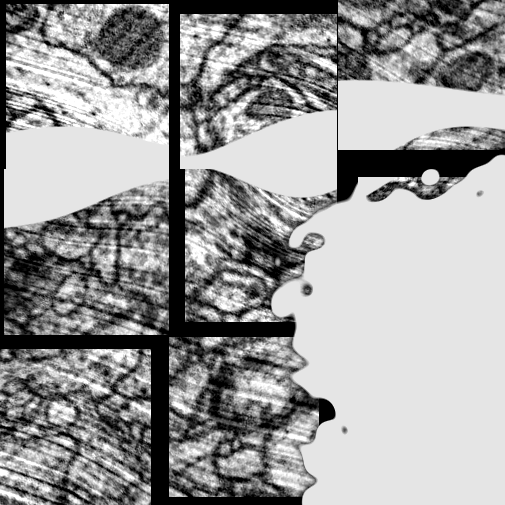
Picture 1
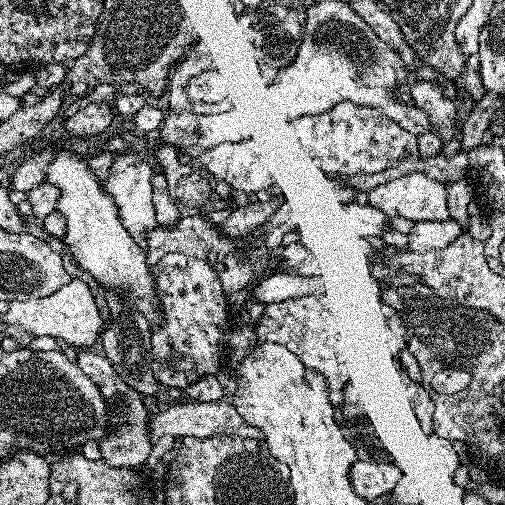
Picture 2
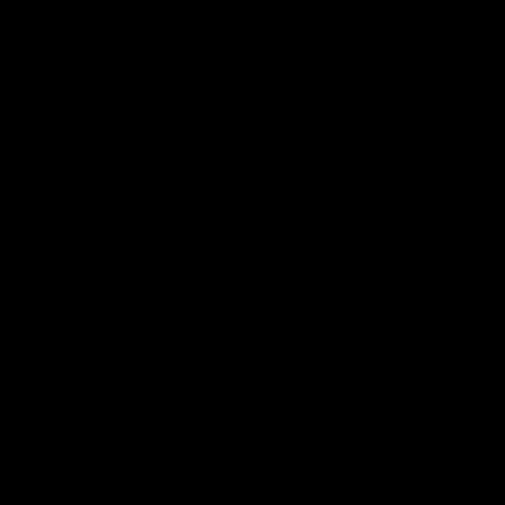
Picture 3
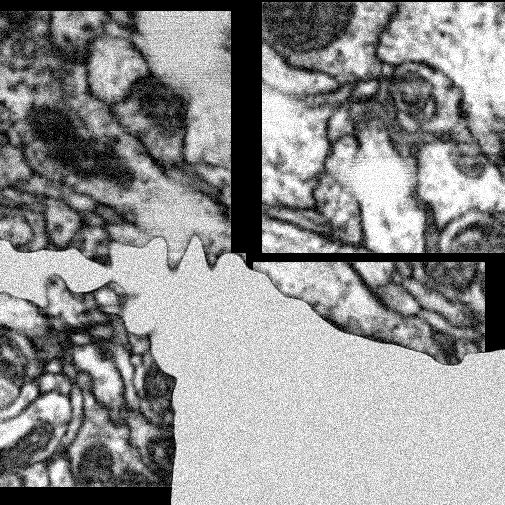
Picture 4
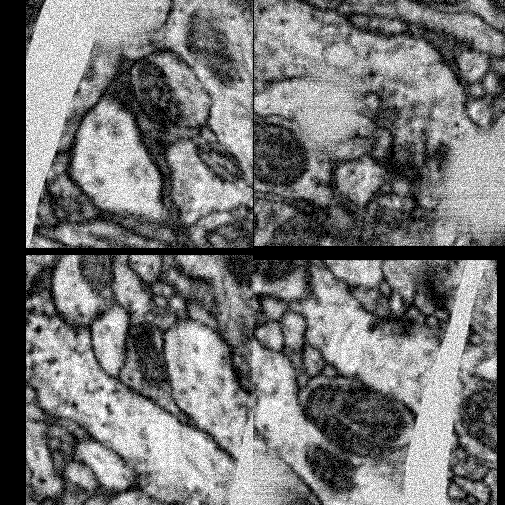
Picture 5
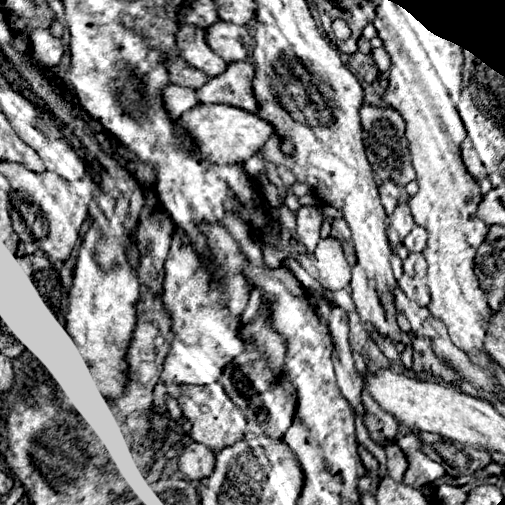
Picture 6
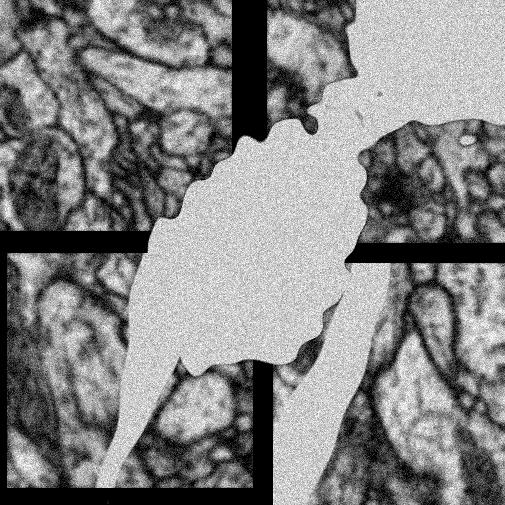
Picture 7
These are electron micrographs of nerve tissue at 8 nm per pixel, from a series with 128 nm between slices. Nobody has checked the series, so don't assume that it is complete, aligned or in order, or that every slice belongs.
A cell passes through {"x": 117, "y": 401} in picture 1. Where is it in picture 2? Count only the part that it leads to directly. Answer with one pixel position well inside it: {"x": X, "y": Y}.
{"x": 458, "y": 194}

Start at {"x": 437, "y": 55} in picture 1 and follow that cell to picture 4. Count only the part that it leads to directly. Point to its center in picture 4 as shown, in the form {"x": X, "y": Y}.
{"x": 454, "y": 175}

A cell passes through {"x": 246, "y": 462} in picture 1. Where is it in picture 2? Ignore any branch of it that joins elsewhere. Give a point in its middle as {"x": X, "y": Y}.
{"x": 442, "y": 113}

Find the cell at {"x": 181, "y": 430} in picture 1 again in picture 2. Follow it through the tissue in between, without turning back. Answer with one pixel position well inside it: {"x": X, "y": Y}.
{"x": 429, "y": 145}

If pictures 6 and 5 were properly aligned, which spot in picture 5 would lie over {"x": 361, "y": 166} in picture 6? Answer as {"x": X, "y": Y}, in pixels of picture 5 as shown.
{"x": 373, "y": 385}

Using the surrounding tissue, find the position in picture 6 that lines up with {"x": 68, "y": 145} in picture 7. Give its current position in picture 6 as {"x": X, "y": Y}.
{"x": 301, "y": 445}

